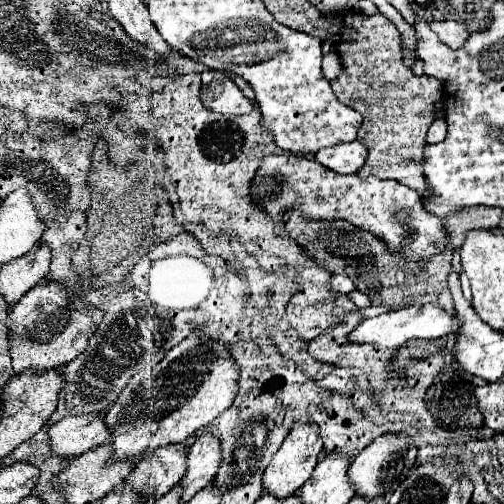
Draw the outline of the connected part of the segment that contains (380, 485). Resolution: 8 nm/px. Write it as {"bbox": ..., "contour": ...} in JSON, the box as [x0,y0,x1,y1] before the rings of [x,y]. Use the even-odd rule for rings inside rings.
{"bbox":[349,432,419,500],"contour":[[[387,432],[373,440],[359,456],[353,458],[349,468],[349,480],[357,486],[357,494],[363,494],[369,500],[377,496],[389,496],[399,486],[399,482],[403,482],[409,476],[409,470],[413,470],[417,450],[419,446],[411,436]]]}

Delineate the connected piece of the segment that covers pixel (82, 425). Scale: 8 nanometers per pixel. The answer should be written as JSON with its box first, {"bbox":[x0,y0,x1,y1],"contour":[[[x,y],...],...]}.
{"bbox":[49,410,111,460],"contour":[[[105,410],[67,416],[49,428],[49,438],[51,448],[67,460],[93,450],[111,438],[111,430],[105,424]]]}

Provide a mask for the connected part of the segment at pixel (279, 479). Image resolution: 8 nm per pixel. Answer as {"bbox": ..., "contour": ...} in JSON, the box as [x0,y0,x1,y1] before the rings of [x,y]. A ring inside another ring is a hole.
{"bbox":[263,422,323,498],"contour":[[[295,422],[283,442],[283,446],[277,450],[277,454],[273,456],[273,460],[269,462],[265,474],[263,474],[263,486],[267,492],[275,494],[277,498],[287,498],[289,494],[297,492],[305,480],[309,478],[309,474],[313,472],[313,466],[319,460],[319,454],[323,450],[323,440],[319,434],[319,426],[315,422]]]}

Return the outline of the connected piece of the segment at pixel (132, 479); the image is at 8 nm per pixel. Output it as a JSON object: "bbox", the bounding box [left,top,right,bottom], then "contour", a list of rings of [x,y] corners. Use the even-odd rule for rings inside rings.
{"bbox":[127,444,187,498],"contour":[[[167,444],[159,446],[155,452],[143,454],[133,472],[127,476],[127,484],[135,486],[141,494],[155,494],[155,498],[167,494],[173,486],[181,482],[187,470],[187,444]]]}

